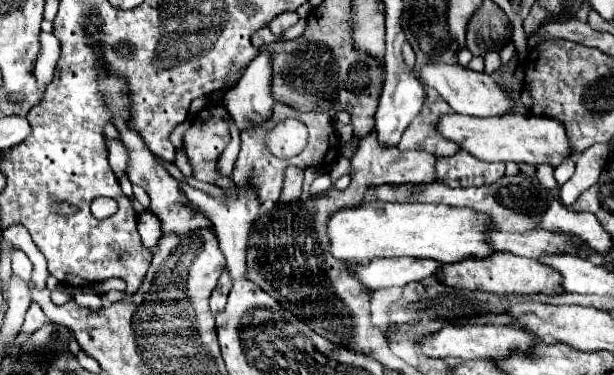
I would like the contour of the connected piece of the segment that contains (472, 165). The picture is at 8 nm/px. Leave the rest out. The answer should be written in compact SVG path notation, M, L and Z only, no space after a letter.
M463 149L453 157L437 159L435 169L439 175L439 183L445 183L449 187L485 185L505 175L505 163L479 161L469 151L463 151Z

